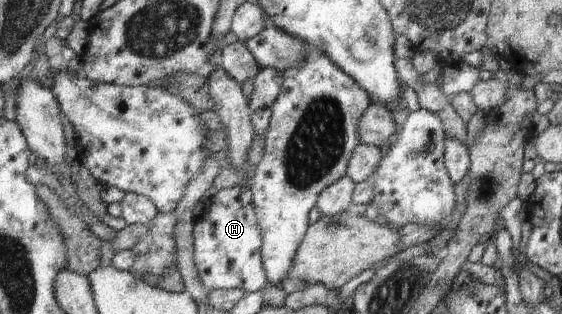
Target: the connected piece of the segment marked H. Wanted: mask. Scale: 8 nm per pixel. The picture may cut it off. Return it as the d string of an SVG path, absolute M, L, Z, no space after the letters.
M249 186L219 189L204 204L202 220L194 223L196 268L208 292L242 289L255 293L269 285L263 263L262 230L252 200L254 194Z

